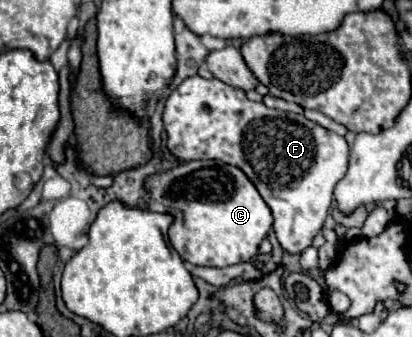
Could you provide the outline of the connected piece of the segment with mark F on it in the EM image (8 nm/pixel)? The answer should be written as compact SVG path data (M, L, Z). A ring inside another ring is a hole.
M191 76L191 78L183 80L183 82L171 92L171 96L169 96L167 102L165 102L165 110L163 110L163 124L165 124L165 132L167 132L167 148L169 148L177 158L187 160L187 162L189 162L189 160L205 160L205 158L223 160L223 162L227 162L227 164L239 166L239 168L253 180L253 184L257 186L257 190L261 192L263 200L269 204L269 208L271 208L271 212L273 212L273 216L275 216L273 230L275 230L277 240L279 240L279 244L283 246L285 252L301 254L305 248L311 246L313 238L319 234L319 230L323 228L323 222L325 222L325 218L327 218L327 214L329 214L329 208L331 208L331 202L333 202L333 188L335 188L335 184L337 184L337 182L345 176L345 172L347 172L349 146L347 146L347 142L345 142L343 136L339 136L339 134L335 134L335 132L329 132L329 130L321 128L319 124L307 120L307 118L301 116L301 114L273 110L273 108L267 108L263 102L251 102L243 90L231 88L231 86L227 86L225 82L221 82L221 80L217 80L217 78L205 80L205 78L201 78L201 76Z

